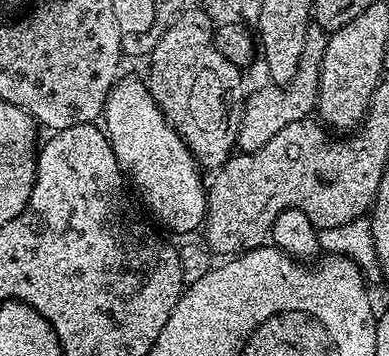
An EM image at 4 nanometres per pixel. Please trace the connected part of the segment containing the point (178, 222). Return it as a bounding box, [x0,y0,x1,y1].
[104,78,207,235]

